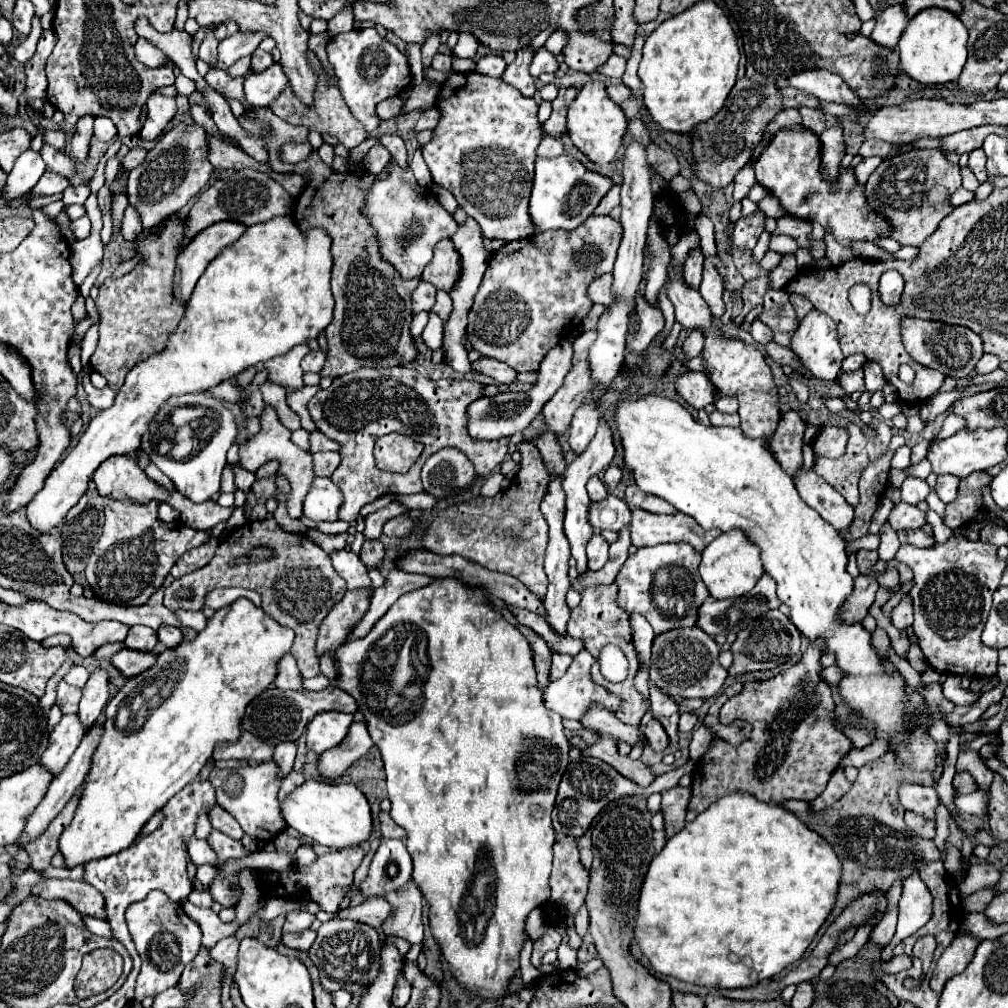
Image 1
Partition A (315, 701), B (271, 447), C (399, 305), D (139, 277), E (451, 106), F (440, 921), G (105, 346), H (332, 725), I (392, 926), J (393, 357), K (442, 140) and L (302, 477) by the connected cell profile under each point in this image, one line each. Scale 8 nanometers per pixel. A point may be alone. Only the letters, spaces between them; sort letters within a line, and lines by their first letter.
A
B L
C J
D G
E K
F
H
I

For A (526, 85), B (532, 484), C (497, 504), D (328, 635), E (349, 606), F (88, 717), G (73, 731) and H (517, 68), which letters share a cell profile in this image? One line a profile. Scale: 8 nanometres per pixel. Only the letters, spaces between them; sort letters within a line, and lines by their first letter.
A H
B C
D E
F
G

